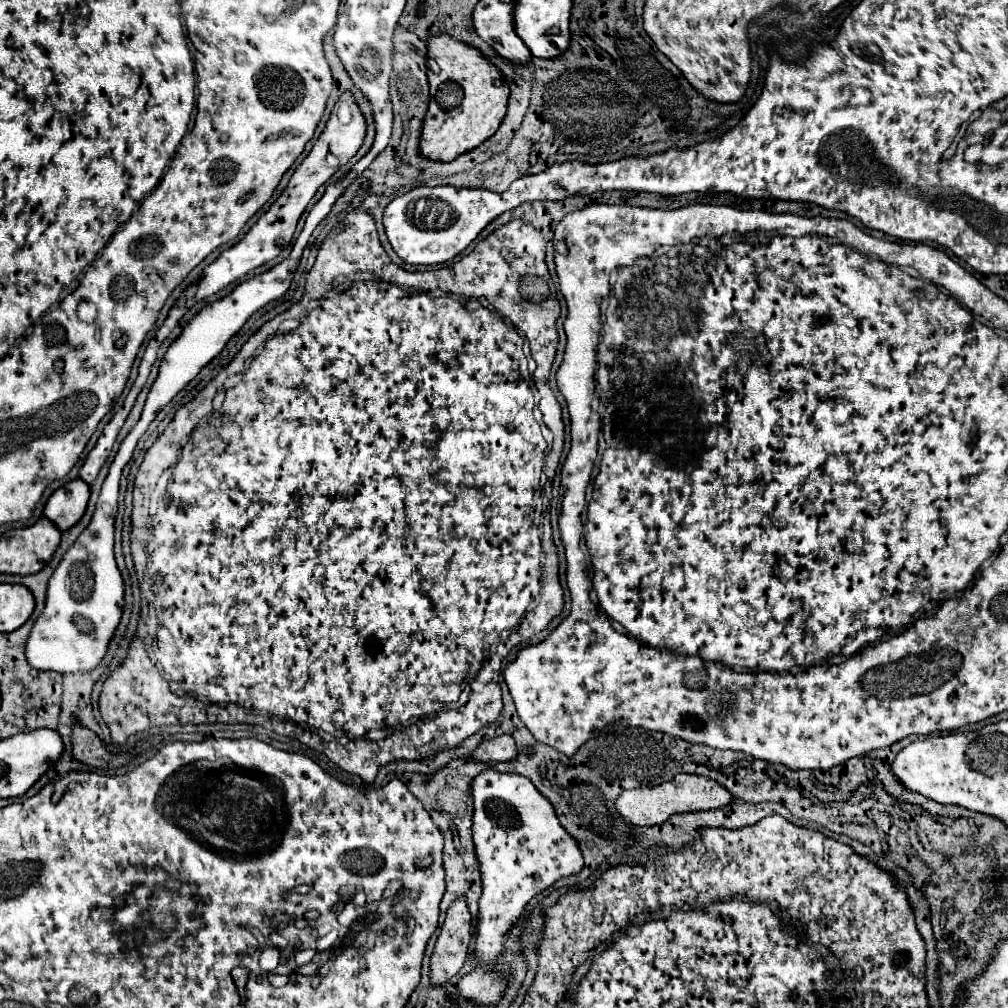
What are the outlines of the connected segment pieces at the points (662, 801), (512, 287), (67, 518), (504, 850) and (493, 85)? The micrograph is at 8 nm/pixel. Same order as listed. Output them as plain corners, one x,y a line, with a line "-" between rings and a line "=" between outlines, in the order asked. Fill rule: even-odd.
678,774
672,780
658,784
654,788
640,788
640,790
626,790
616,798
618,812
626,818
632,826
652,826
666,822
672,814
680,812
694,812
694,810
712,810
724,806
732,800
732,796
714,780
696,776
696,774
=
510,220
508,224
496,228
486,240
478,242
476,248
470,254
466,254
462,260
438,270
438,273
434,275
436,288
425,288
425,290
440,289
445,293
454,292
454,294
464,294
464,296
486,298
486,302
498,314
504,314
504,318
510,318
514,326
528,338
532,358
538,364
534,372
534,384
540,392
538,406
542,410
544,424
554,432
552,450
548,452
546,466
544,466
548,480
552,480
556,466
558,466
560,452
562,452
562,444
564,444
562,410
548,386
548,374
550,374
556,346
558,346
556,320
560,316
560,304
558,304
556,288
548,274
544,256
546,256
546,244
544,244
542,234
532,224
526,224
522,220
=
76,478
58,488
50,496
44,508
44,516
52,520
60,530
68,530
84,516
88,498
90,498
90,486
80,478
=
484,770
480,772
472,782
472,798
474,798
474,844
476,854
480,862
482,872
482,896
480,896
480,916
478,916
478,930
476,930
476,942
474,942
474,958
476,968
468,974
464,974
456,984
456,994
476,1006
496,1006
504,990
510,984
510,972
502,974
496,970
498,960
504,956
504,938
510,934
514,924
524,916
526,904
546,890
550,884
558,882
560,878
568,878
578,874
584,868
584,856
574,836
570,836
556,812
554,806
534,788
534,784
518,774
510,772
496,772
496,770
-
534,876
540,876
540,880
534,880
=
442,32
428,40
428,56
440,64
440,74
428,72
430,106
420,136
420,152
432,160
454,160
488,140
506,116
510,88
498,86
502,72
476,46

